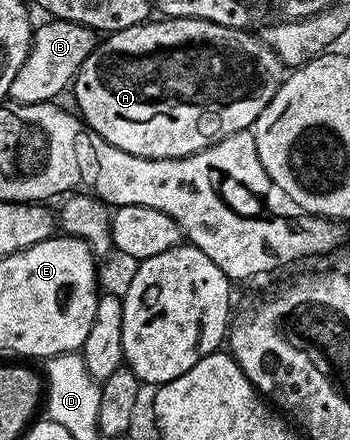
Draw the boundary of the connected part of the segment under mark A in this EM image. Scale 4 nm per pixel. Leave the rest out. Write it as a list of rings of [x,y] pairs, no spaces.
[[[156,18],[154,21],[138,23],[129,29],[121,29],[108,34],[107,39],[98,44],[91,56],[79,67],[75,75],[73,92],[75,91],[75,103],[78,114],[84,123],[107,142],[117,149],[125,149],[125,153],[133,153],[137,157],[149,157],[150,159],[180,159],[189,157],[206,147],[212,147],[217,141],[229,137],[238,131],[254,128],[257,117],[261,117],[261,109],[273,101],[277,89],[285,78],[285,64],[279,60],[277,53],[263,42],[258,34],[250,35],[250,30],[229,25],[217,25],[213,21],[197,21],[196,19],[165,19]]]

